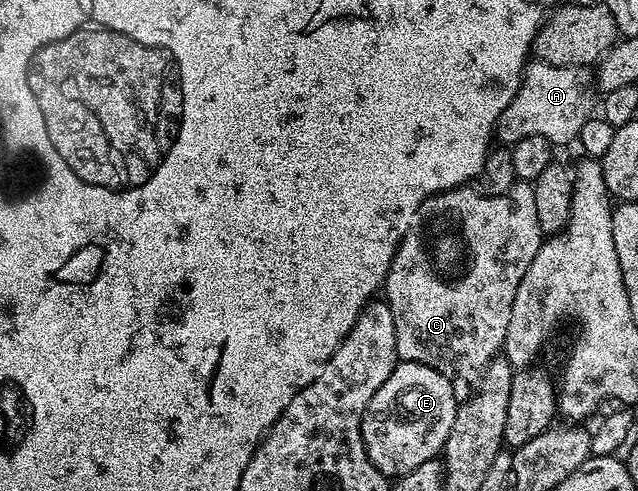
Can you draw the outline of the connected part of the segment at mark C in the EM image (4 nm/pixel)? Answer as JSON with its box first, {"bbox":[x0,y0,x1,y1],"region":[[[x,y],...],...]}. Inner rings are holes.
{"bbox":[382,181,542,401],"region":[[[517,181],[505,195],[485,195],[479,190],[471,191],[472,189],[471,186],[465,185],[432,196],[426,207],[428,220],[425,221],[424,227],[418,228],[419,226],[417,226],[405,235],[400,247],[396,250],[396,256],[390,265],[382,288],[382,295],[388,304],[390,313],[394,313],[397,360],[430,365],[430,369],[442,373],[442,377],[446,377],[452,382],[454,393],[457,400],[460,401],[472,396],[474,388],[484,378],[484,368],[501,354],[506,329],[510,325],[510,305],[514,305],[514,293],[518,293],[518,285],[522,281],[522,277],[526,277],[526,269],[530,265],[530,261],[534,261],[534,253],[538,253],[542,242],[542,232],[538,225],[538,208],[534,205],[531,182]]]}

